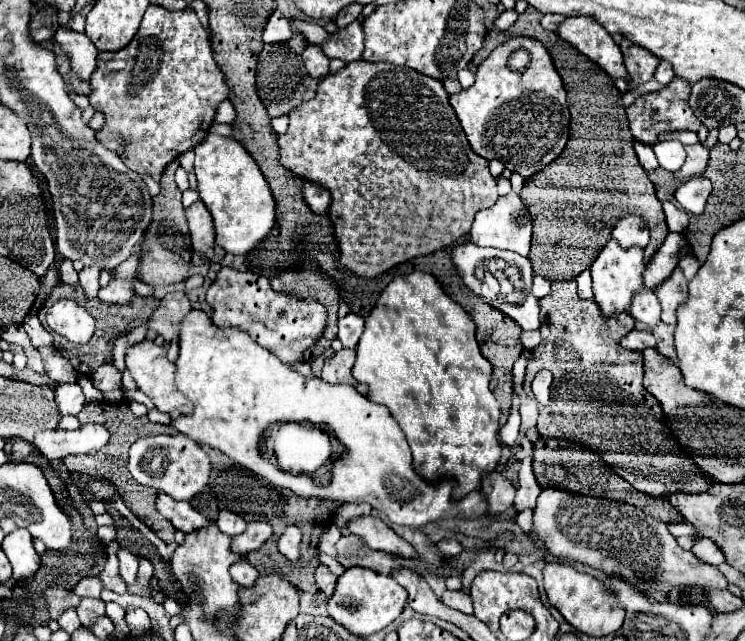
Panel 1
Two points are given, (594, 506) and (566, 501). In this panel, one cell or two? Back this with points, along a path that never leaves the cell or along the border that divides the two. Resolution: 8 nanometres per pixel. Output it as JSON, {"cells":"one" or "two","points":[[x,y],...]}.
{"cells":"one","points":[[580,510]]}

